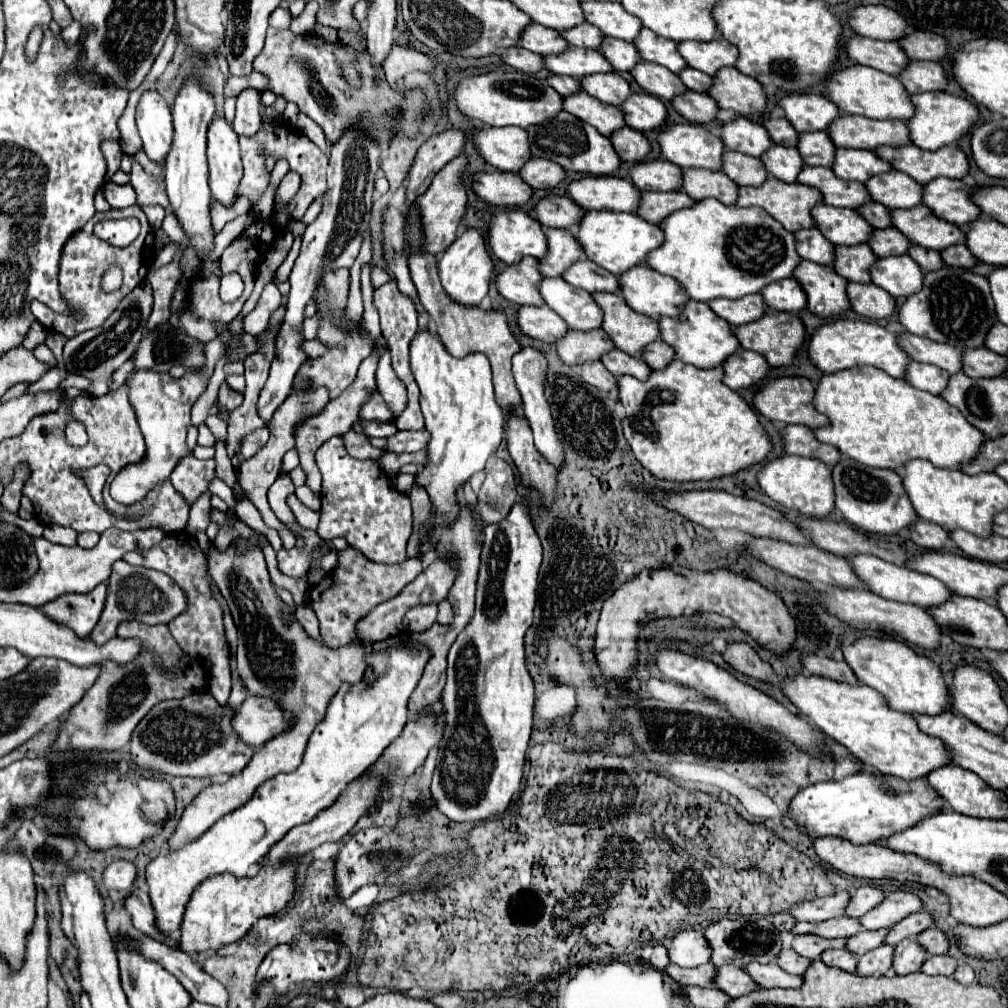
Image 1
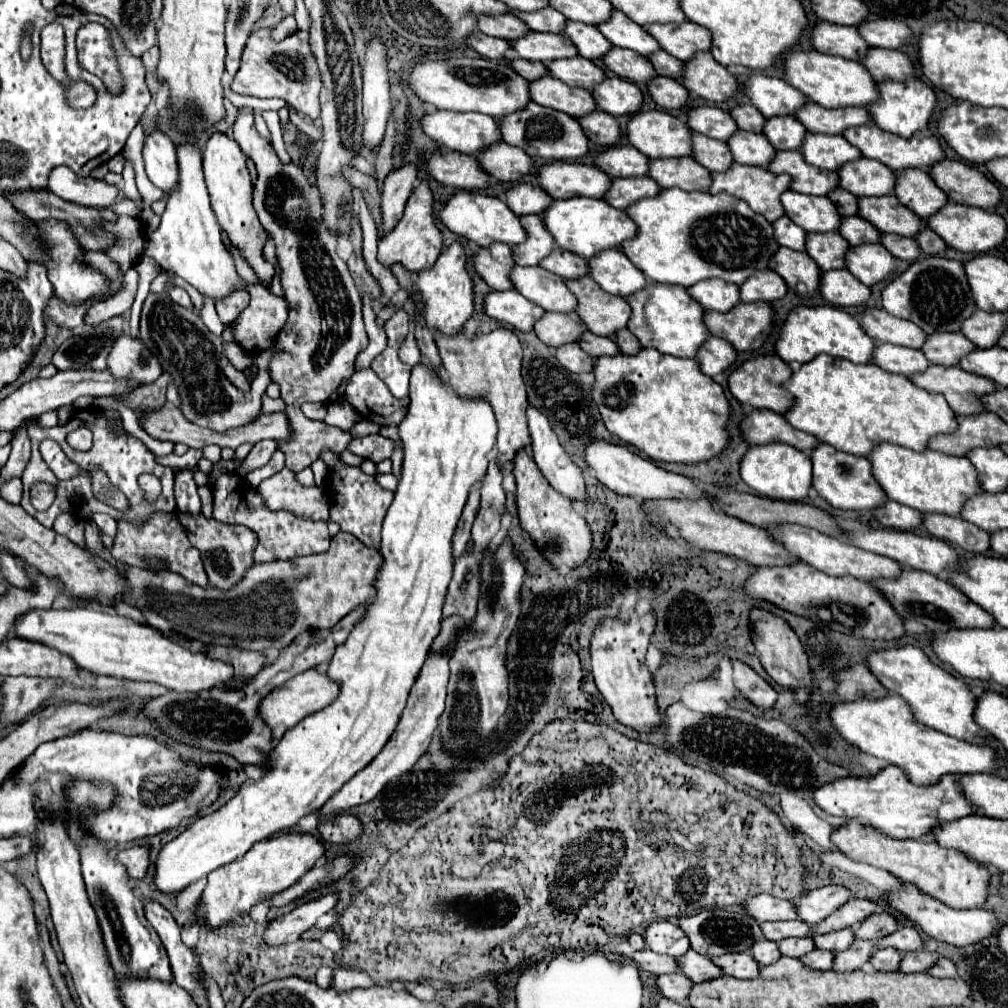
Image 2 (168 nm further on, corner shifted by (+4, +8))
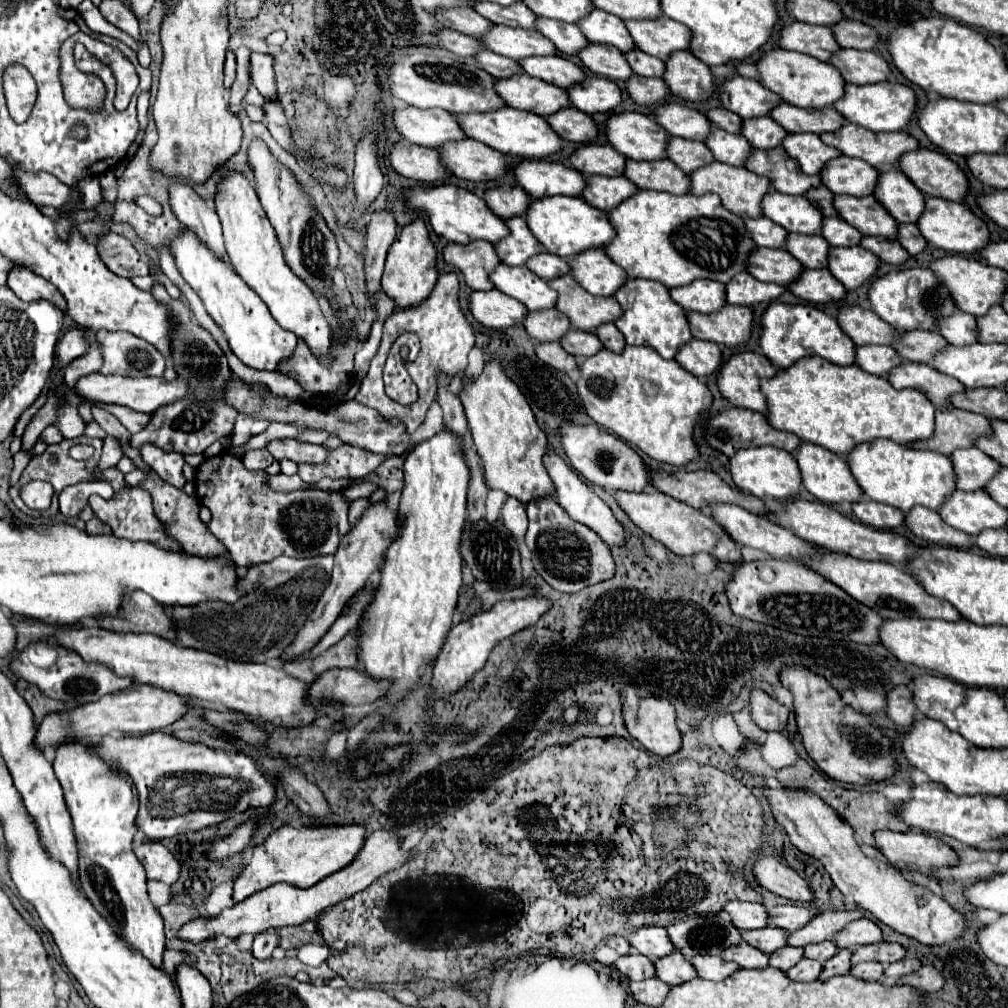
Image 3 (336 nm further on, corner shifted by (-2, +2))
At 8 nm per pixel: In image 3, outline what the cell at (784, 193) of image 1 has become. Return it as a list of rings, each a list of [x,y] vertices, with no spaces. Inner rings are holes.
[[[713,162],[705,168],[699,168],[697,172],[691,174],[691,192],[695,196],[703,196],[707,192],[711,194],[719,194],[721,202],[727,210],[743,216],[743,218],[759,218],[763,216],[763,208],[761,208],[761,200],[765,196],[765,192],[771,190],[771,182],[765,180],[759,174],[753,174],[747,168],[737,168],[737,166],[727,166],[723,162]]]

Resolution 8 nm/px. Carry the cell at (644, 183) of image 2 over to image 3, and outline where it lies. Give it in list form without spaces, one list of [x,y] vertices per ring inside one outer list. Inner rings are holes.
[[[591,176],[587,178],[587,188],[583,192],[583,200],[587,200],[591,206],[611,212],[611,208],[617,208],[623,200],[633,196],[639,188],[631,184],[631,180],[619,178],[607,178],[607,176]]]

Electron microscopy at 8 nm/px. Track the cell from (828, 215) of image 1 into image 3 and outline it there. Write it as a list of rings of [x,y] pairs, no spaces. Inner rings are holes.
[[[771,190],[763,198],[763,214],[781,224],[787,232],[819,234],[823,228],[823,214],[805,196],[789,196]]]

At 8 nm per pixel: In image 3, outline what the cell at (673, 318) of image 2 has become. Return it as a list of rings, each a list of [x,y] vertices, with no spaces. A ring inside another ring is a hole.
[[[631,278],[627,284],[615,294],[617,302],[623,308],[623,318],[615,322],[615,326],[623,332],[625,340],[631,346],[651,346],[655,348],[665,360],[673,360],[683,344],[687,344],[691,336],[691,326],[687,324],[687,312],[671,300],[669,288],[655,282],[655,280],[639,280]]]

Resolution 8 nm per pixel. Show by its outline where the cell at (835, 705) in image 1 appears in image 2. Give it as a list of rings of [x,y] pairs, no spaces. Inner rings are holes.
[[[887,694],[879,700],[837,704],[831,708],[831,722],[851,746],[901,766],[913,784],[939,784],[945,774],[993,774],[997,770],[995,752],[991,748],[969,746],[967,742],[921,724],[909,704],[897,694]]]

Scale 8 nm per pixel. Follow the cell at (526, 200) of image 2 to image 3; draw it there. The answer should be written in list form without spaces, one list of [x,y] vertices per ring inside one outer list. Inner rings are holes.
[[[497,186],[485,192],[485,202],[487,206],[501,218],[513,218],[513,216],[523,216],[527,212],[527,204],[531,204],[531,196],[523,192],[519,186]]]

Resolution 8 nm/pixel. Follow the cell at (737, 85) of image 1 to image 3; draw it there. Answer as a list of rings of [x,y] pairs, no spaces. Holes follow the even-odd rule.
[[[687,50],[671,54],[663,80],[669,84],[671,94],[691,102],[705,102],[717,90],[709,66],[701,60],[695,60],[695,56],[691,56]]]

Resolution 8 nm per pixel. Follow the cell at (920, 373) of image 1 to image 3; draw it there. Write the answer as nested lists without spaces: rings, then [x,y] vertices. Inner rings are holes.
[[[859,346],[857,348],[857,356],[855,356],[857,364],[875,376],[889,376],[889,372],[897,366],[903,364],[903,358],[895,352],[893,346]]]

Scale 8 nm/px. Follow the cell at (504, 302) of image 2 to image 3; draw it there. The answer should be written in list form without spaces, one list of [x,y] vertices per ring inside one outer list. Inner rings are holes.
[[[499,290],[473,292],[471,294],[473,316],[489,328],[511,328],[523,324],[523,316],[529,312],[517,300]]]

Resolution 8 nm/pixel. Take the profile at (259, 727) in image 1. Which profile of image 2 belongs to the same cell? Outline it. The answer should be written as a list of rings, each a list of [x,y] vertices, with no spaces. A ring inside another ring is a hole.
[[[309,668],[301,674],[297,674],[295,678],[291,678],[289,682],[285,682],[285,686],[279,686],[277,690],[273,690],[273,694],[269,694],[269,698],[265,698],[265,702],[261,702],[261,716],[265,718],[265,722],[275,728],[279,724],[285,724],[287,728],[297,726],[305,716],[315,714],[317,710],[323,710],[325,706],[329,706],[339,694],[339,684],[333,682],[325,672],[321,672],[319,668]]]

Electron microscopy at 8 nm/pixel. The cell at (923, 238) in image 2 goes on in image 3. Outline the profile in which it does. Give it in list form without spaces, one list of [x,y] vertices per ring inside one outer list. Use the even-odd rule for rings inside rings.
[[[899,224],[897,240],[911,256],[915,256],[927,248],[927,240],[923,240],[923,236],[919,236],[919,228],[915,228],[915,224]]]

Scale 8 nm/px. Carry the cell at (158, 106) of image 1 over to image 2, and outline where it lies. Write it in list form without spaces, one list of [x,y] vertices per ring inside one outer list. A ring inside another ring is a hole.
[[[157,128],[145,138],[143,160],[149,180],[161,188],[165,194],[171,194],[177,188],[179,172],[177,172],[177,154],[169,136],[159,132]]]

